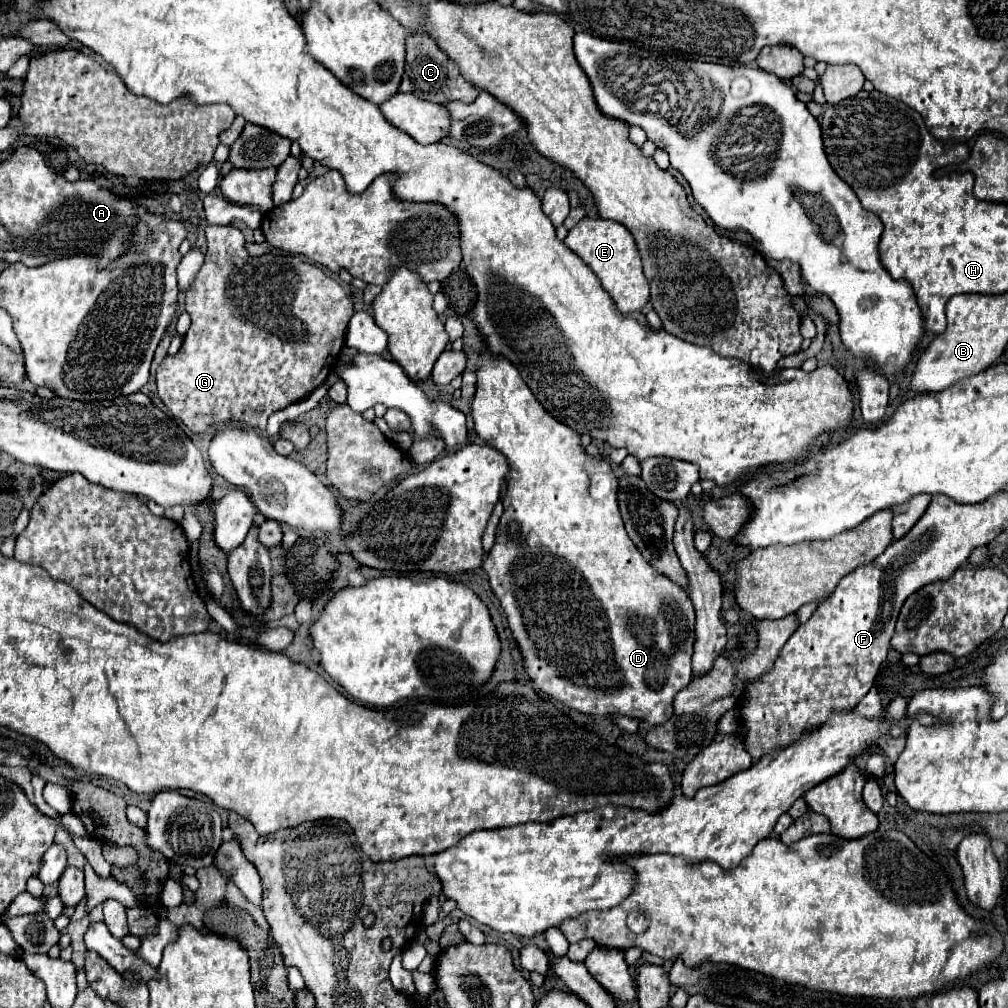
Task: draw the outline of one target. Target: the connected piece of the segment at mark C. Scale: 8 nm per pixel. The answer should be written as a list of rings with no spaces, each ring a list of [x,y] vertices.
[[[419,35],[407,37],[407,65],[399,91],[417,95],[433,103],[449,103],[449,101],[473,103],[479,95],[479,89],[463,79],[459,67],[455,67],[455,63],[443,51],[439,51],[439,47],[431,39]]]

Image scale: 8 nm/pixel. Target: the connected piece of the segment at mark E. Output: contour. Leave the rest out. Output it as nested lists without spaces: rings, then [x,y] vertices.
[[[583,217],[565,237],[565,245],[577,253],[583,263],[597,275],[603,289],[609,293],[621,313],[639,311],[649,301],[649,281],[643,275],[641,257],[633,235],[617,221],[605,221],[601,217]]]

